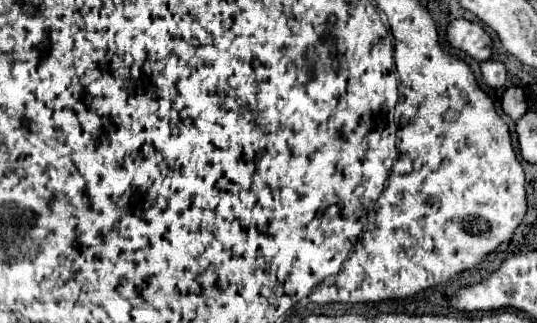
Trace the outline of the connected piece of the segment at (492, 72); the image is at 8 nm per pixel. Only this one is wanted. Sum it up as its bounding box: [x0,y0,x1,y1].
[480,59,506,89]

